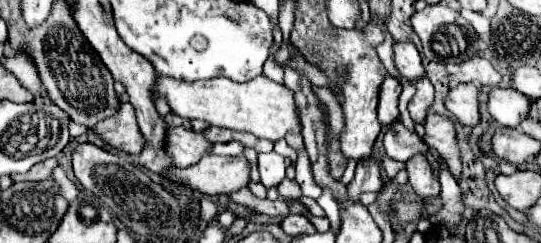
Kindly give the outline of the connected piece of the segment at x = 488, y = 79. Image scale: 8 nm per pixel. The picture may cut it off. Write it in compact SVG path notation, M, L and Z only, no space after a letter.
M471 56L457 64L457 72L449 76L449 87L454 88L460 83L471 83L475 86L497 86L501 82L501 74L495 72L489 60Z

